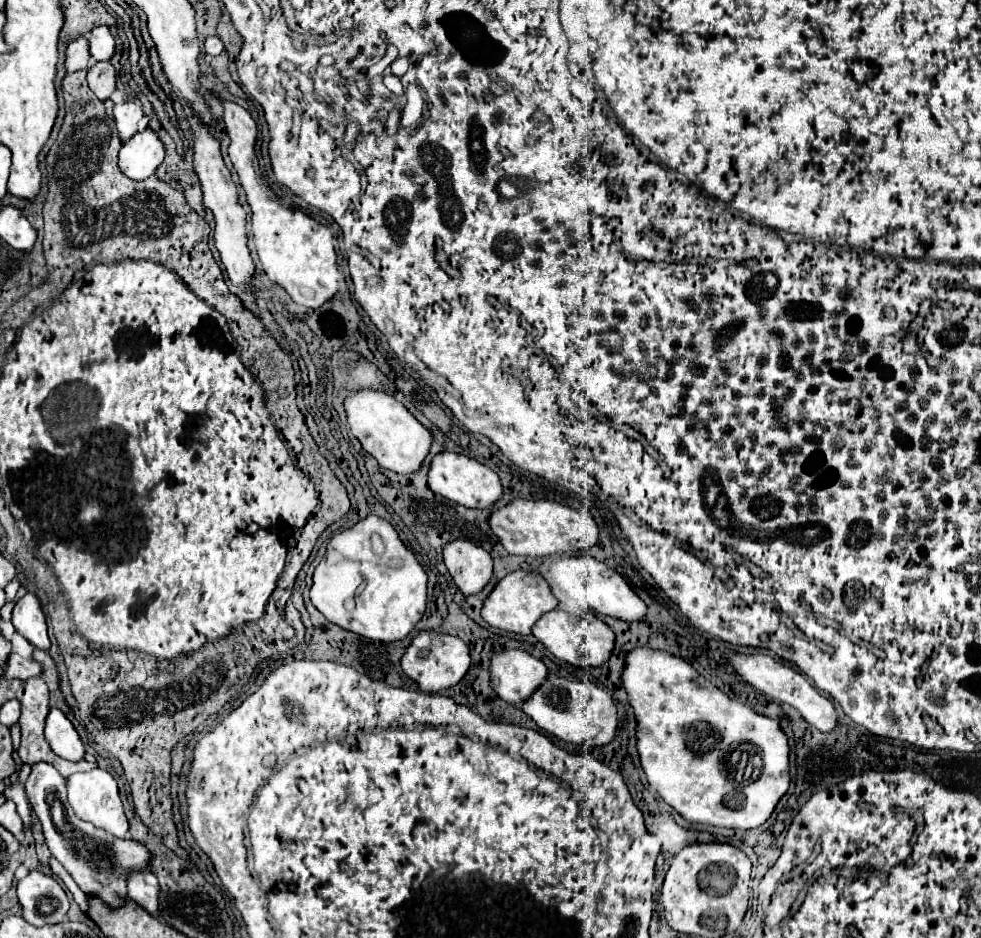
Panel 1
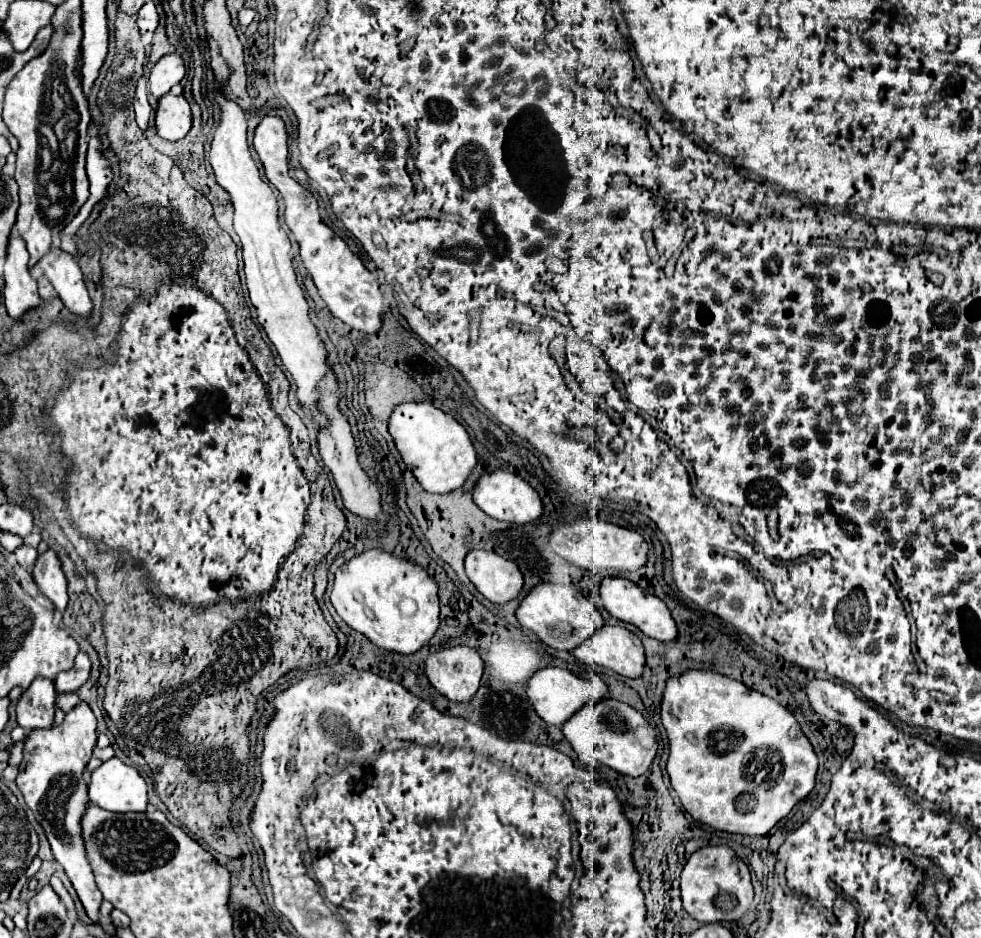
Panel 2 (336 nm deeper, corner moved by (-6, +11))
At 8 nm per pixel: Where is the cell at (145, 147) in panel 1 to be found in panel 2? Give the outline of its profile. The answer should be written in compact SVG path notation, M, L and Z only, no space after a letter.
M171 95L159 99L155 109L155 131L165 141L179 141L191 129L191 111L183 95Z

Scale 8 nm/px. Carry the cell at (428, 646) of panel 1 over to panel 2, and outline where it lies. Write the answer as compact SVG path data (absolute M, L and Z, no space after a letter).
M445 647L427 657L425 675L441 695L451 701L467 703L479 689L483 659L475 647Z

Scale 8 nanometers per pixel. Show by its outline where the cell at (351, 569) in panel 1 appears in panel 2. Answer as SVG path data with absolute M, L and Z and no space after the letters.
M369 549L345 561L335 573L331 603L351 629L363 633L377 647L387 651L415 653L439 627L435 581L415 561L397 557L385 549Z

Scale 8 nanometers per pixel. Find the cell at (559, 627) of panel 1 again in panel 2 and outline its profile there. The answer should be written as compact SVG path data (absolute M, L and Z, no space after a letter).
M603 625L571 653L581 663L601 665L625 677L641 677L645 665L641 639L621 625Z

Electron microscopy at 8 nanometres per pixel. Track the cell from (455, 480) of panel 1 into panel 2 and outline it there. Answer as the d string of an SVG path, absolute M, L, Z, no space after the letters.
M501 469L491 471L491 473L485 473L485 475L481 475L477 479L477 483L473 487L473 501L489 517L499 519L499 521L517 523L517 525L533 523L543 513L543 503L541 503L537 491L527 481L523 481L519 475L509 473L509 471L501 471Z

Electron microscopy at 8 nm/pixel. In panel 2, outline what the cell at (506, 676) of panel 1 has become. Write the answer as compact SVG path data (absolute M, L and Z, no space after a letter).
M543 667L539 671L535 671L531 675L531 679L527 681L527 697L533 705L533 709L537 711L537 715L555 727L561 727L577 709L581 709L587 701L599 701L607 695L607 687L601 685L599 681L599 689L593 687L589 681L573 675L567 669L559 669L559 667Z

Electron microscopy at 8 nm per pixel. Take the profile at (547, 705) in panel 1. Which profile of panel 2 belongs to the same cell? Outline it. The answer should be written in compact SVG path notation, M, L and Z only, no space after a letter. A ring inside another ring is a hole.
M605 697L603 701L597 701L597 703L591 703L591 701L585 703L579 709L579 713L575 713L573 717L569 717L567 723L563 723L561 729L565 733L565 739L571 743L573 751L577 753L579 761L587 767L607 765L623 775L639 777L649 769L657 753L655 731L649 727L645 717L631 705L615 701L611 697ZM639 729L651 731L651 733L641 737ZM649 737L651 737L651 743L649 743Z

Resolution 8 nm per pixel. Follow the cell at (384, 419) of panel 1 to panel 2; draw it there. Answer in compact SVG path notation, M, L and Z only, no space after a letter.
M401 403L389 417L389 435L421 487L429 493L449 493L463 485L471 469L477 465L477 453L461 423L431 403Z

